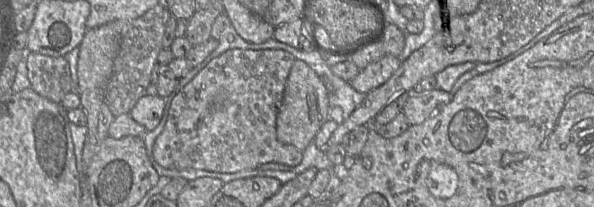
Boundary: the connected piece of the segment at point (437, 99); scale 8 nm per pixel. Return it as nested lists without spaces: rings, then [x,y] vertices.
[[[438,89],[409,95],[401,108],[401,113],[410,126],[421,124],[448,104],[451,99],[451,93]]]

